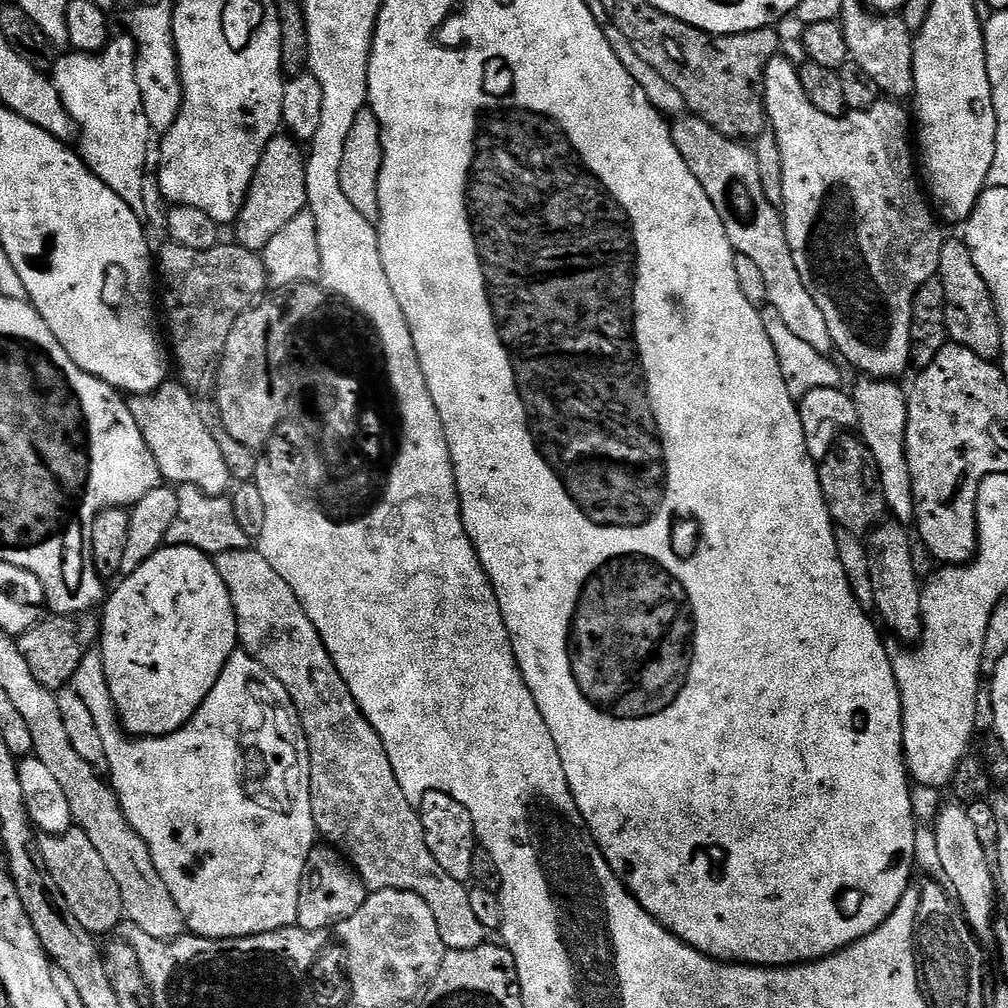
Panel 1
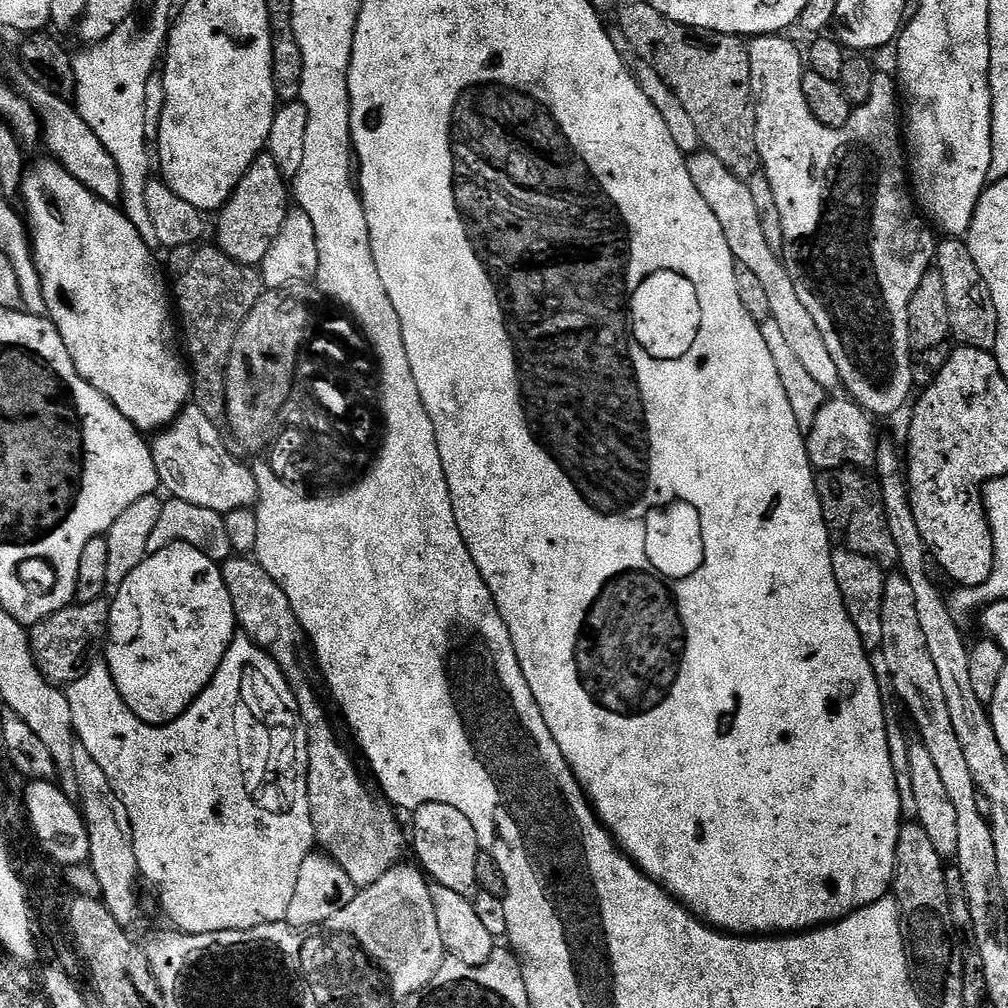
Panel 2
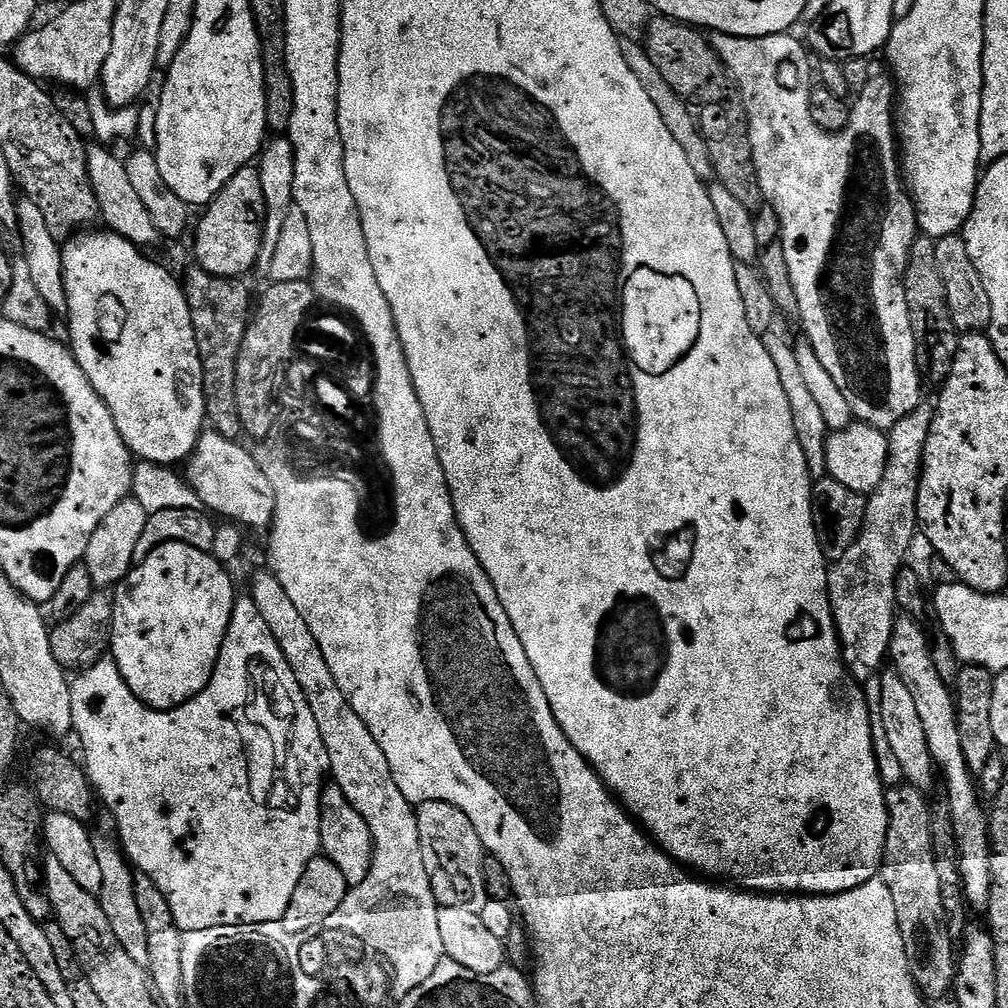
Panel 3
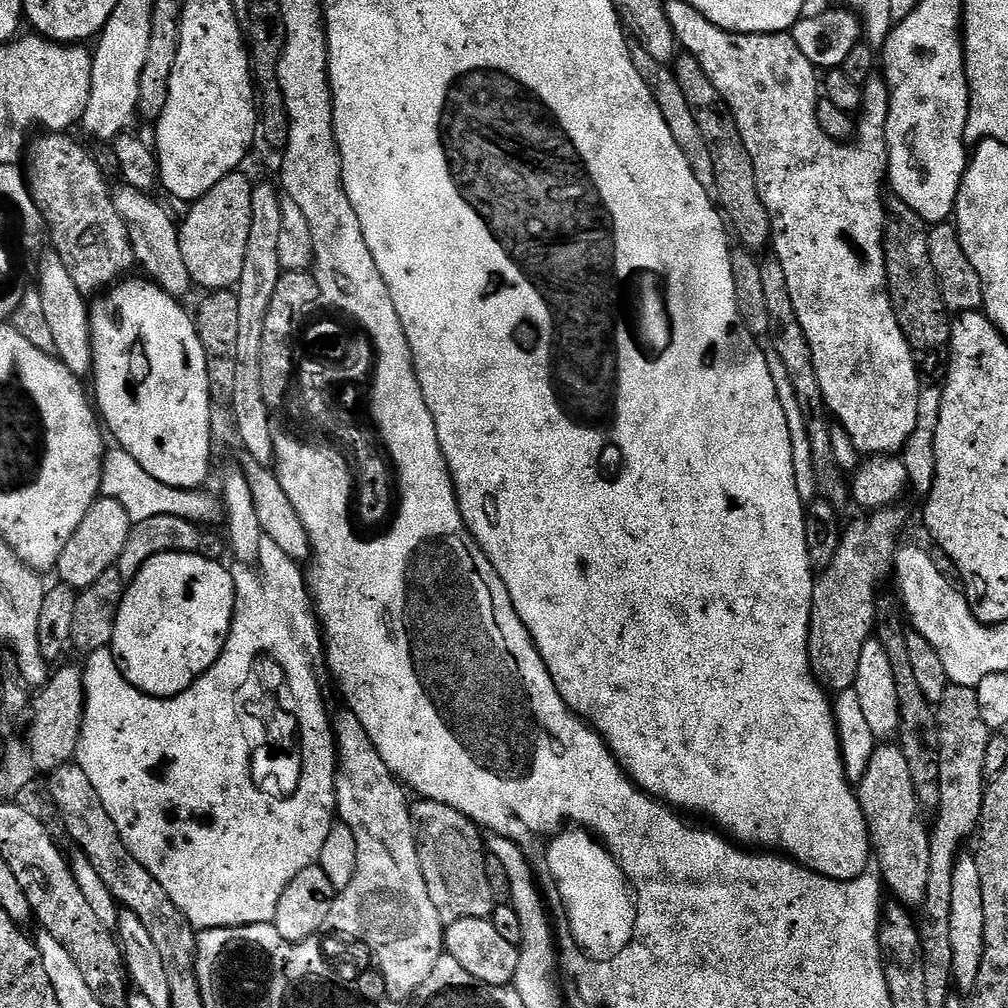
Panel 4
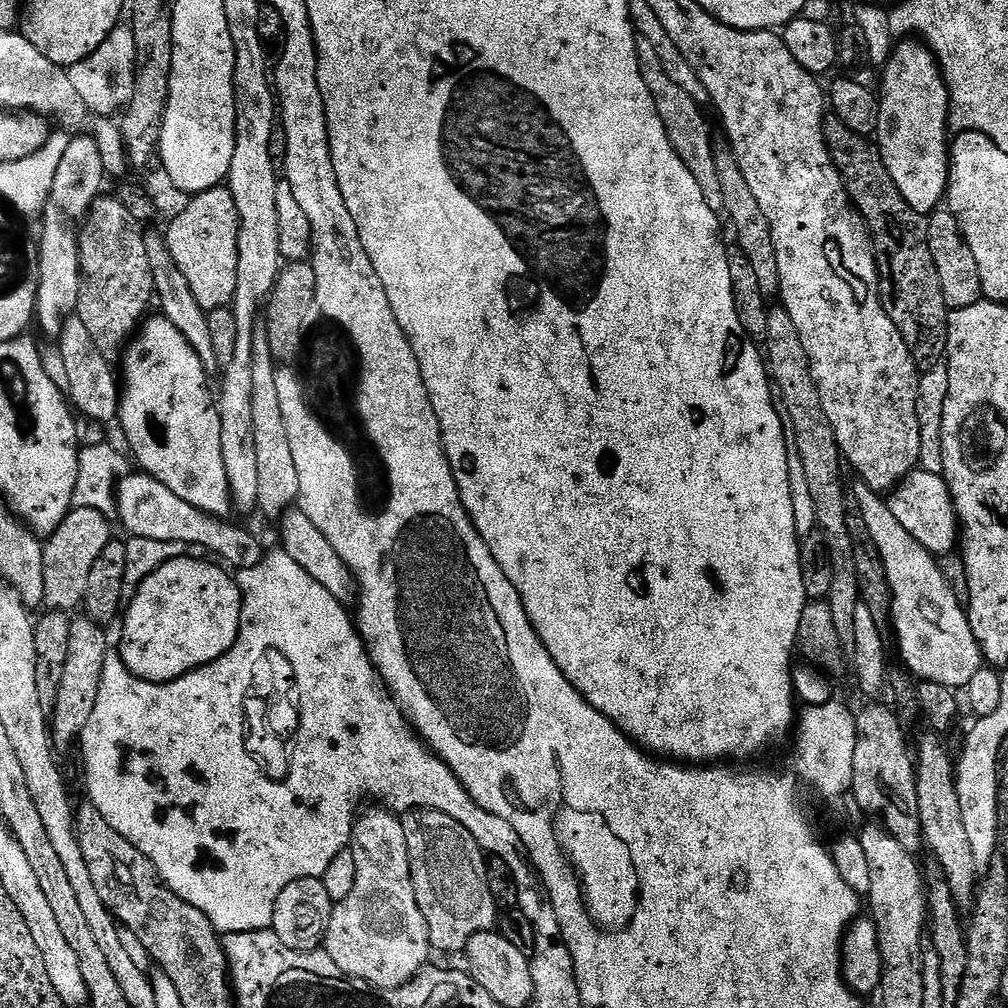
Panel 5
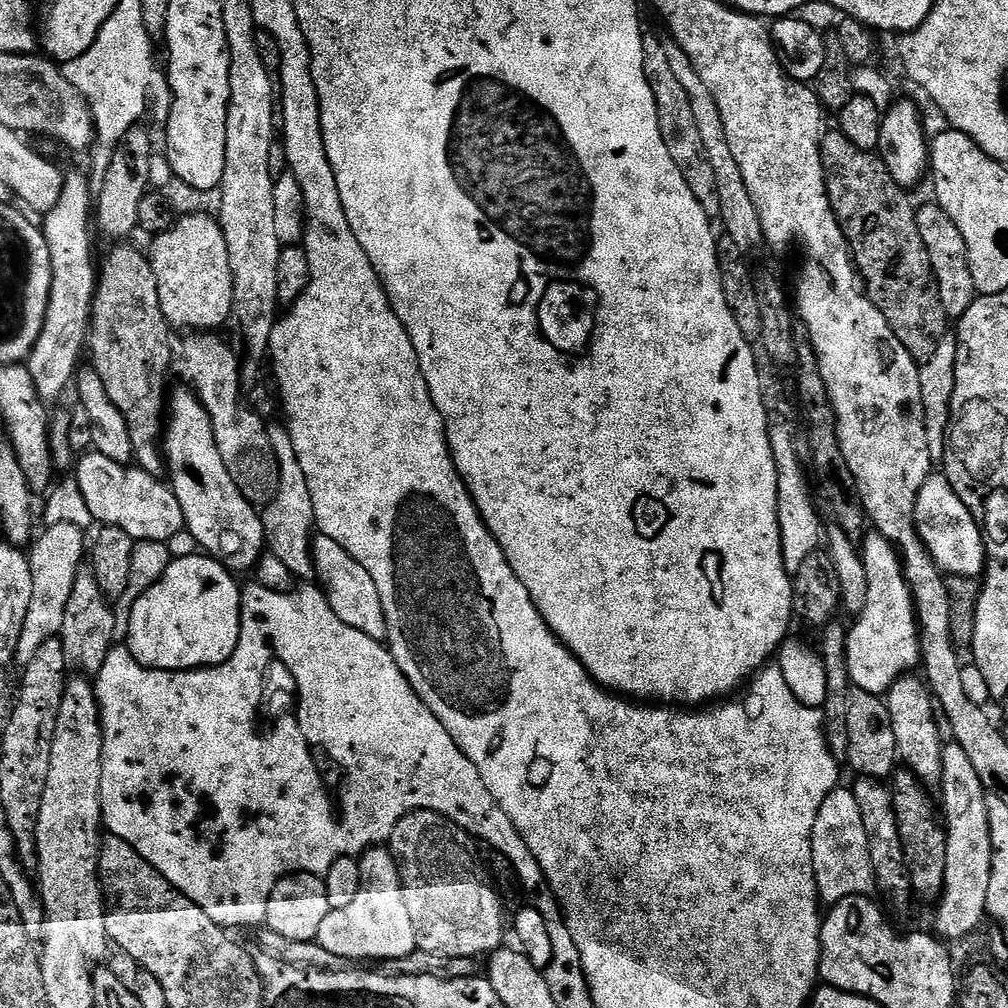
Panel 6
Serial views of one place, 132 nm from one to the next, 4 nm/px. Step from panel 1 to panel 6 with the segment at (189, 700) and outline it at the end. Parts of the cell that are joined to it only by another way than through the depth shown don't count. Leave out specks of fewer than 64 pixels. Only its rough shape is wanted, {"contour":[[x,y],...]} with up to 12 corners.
{"contour":[[173,559],[134,602],[143,668],[215,668],[240,637],[237,577]]}

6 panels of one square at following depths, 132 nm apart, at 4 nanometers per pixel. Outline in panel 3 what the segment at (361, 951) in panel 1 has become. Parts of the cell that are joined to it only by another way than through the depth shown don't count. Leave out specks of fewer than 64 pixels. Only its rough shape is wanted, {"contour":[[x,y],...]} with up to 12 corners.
{"contour":[[282,582],[250,595],[304,695],[331,779],[366,818],[372,865],[332,924],[396,964],[440,953],[416,808],[334,682]]}

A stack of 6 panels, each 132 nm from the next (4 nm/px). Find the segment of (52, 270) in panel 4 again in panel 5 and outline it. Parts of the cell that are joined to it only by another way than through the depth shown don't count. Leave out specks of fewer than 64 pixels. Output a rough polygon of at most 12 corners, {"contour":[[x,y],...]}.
{"contour":[[77,316],[58,355],[71,407],[96,422],[119,417],[121,391],[109,359]]}

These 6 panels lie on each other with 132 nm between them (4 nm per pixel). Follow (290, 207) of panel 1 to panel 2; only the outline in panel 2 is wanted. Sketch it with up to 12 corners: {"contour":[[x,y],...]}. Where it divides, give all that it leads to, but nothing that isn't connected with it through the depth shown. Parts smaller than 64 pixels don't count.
{"contour":[[261,154],[215,217],[215,243],[259,266],[289,207],[289,181]]}

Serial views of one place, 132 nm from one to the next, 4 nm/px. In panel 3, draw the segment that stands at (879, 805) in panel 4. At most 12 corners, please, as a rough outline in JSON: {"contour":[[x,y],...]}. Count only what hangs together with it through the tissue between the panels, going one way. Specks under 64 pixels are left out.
{"contour":[[887,789],[879,879],[921,996],[953,991],[958,955],[934,866],[930,804]]}

